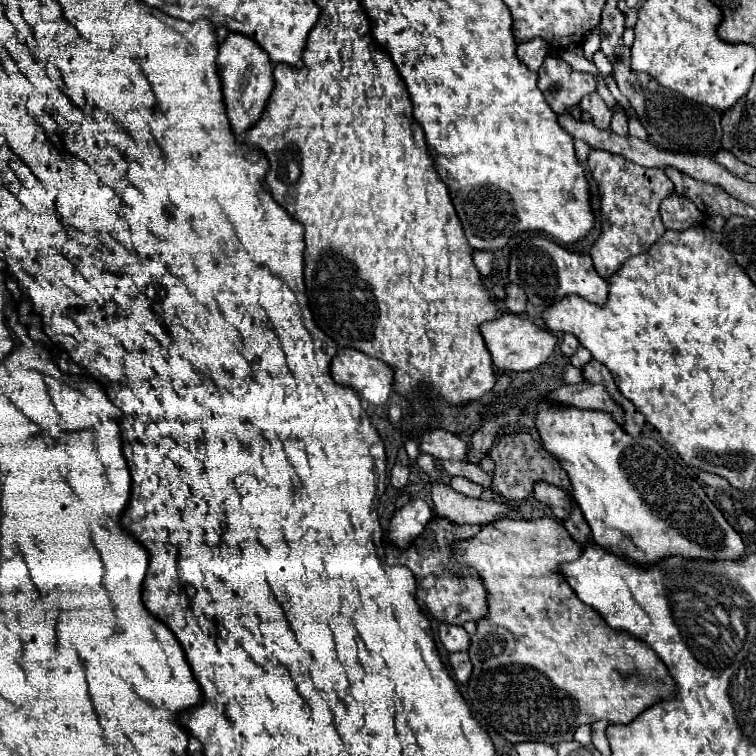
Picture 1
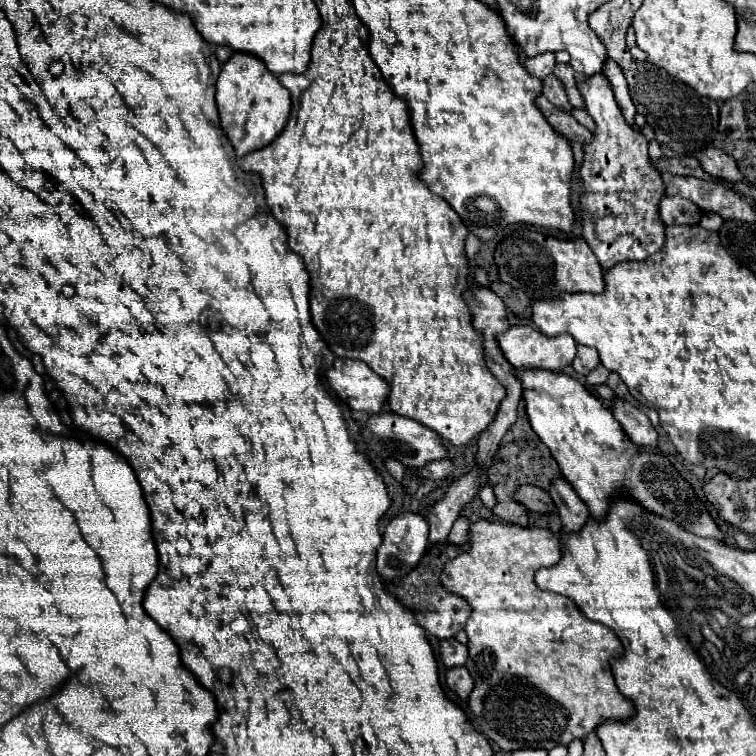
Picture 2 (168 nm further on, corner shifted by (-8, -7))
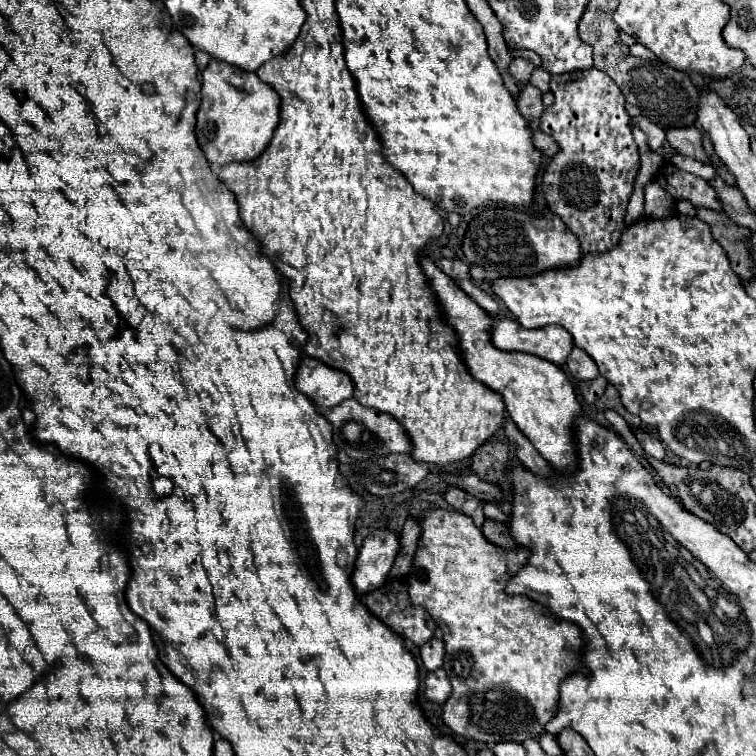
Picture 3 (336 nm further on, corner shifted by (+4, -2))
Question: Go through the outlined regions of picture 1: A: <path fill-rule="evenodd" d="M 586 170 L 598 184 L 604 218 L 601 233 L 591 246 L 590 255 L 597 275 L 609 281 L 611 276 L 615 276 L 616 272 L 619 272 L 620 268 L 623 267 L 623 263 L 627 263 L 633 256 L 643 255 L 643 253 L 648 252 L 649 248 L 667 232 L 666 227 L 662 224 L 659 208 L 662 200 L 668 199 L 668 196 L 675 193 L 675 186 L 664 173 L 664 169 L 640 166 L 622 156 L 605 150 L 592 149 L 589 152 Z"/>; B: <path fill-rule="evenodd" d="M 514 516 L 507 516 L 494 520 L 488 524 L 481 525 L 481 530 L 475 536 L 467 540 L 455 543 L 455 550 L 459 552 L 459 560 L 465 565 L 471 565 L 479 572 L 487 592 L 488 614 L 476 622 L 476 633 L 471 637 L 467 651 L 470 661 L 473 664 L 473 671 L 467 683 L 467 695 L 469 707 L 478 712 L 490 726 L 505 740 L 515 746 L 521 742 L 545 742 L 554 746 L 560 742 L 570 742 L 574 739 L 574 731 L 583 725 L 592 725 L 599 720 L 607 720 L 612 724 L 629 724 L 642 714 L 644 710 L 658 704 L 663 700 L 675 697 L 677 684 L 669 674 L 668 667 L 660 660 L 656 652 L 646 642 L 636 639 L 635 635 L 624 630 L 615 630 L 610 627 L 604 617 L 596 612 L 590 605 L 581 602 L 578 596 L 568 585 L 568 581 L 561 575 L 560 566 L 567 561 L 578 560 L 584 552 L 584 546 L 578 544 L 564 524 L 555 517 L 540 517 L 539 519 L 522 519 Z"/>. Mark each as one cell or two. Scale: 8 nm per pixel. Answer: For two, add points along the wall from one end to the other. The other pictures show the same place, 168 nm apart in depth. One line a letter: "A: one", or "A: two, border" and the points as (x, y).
A: one
B: one

